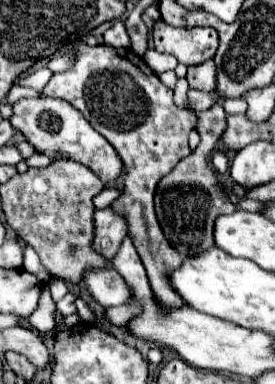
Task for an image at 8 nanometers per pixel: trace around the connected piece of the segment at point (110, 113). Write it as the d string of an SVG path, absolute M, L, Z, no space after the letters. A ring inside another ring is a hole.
M79 44L77 54L75 66L67 72L53 74L41 96L61 98L75 106L115 148L125 166L125 188L111 208L125 218L127 234L141 256L157 300L165 302L165 306L183 306L181 298L177 298L177 294L169 290L169 282L165 282L165 264L179 266L185 256L177 248L169 246L153 210L153 194L157 182L171 172L181 158L191 154L187 138L189 132L197 128L197 114L181 112L173 102L173 90L159 82L159 76L149 70L143 58L131 48Z

